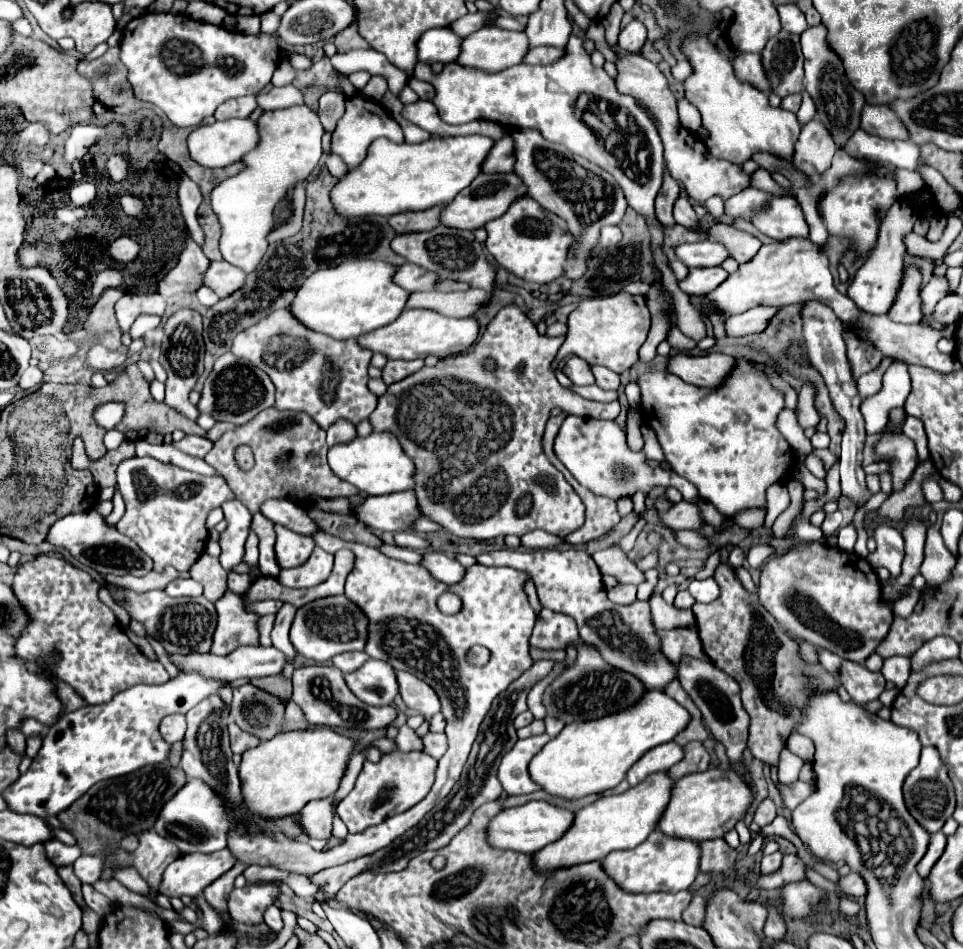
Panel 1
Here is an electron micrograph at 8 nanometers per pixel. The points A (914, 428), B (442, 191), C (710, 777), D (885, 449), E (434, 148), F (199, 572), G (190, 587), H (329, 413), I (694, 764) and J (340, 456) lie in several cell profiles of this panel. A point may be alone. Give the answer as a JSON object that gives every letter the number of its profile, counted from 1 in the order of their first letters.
{"A":1,"B":2,"C":3,"D":4,"E":2,"F":5,"G":6,"H":7,"I":8,"J":9}

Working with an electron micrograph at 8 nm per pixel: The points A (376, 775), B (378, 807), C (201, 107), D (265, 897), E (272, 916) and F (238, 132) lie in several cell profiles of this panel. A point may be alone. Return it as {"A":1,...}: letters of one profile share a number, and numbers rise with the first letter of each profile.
{"A":1,"B":1,"C":2,"D":3,"E":4,"F":5}

